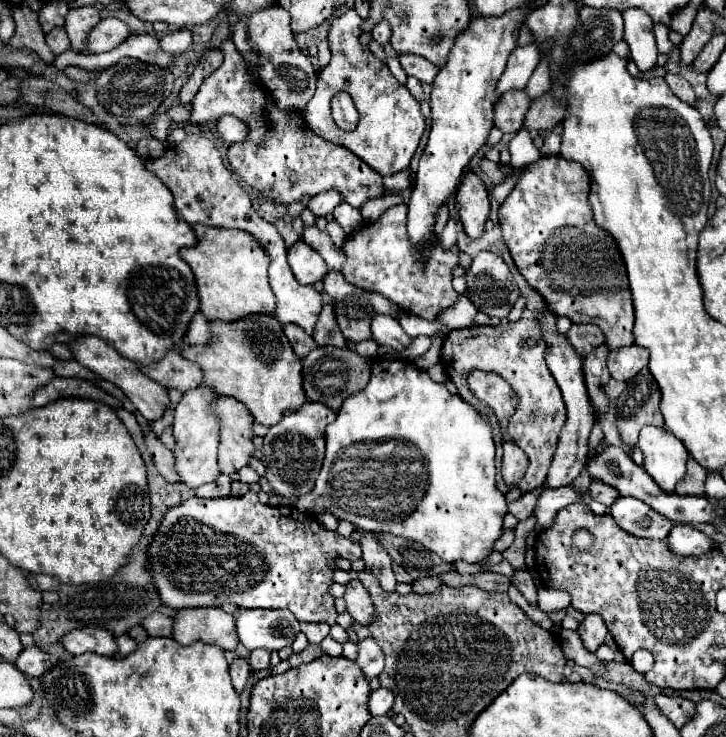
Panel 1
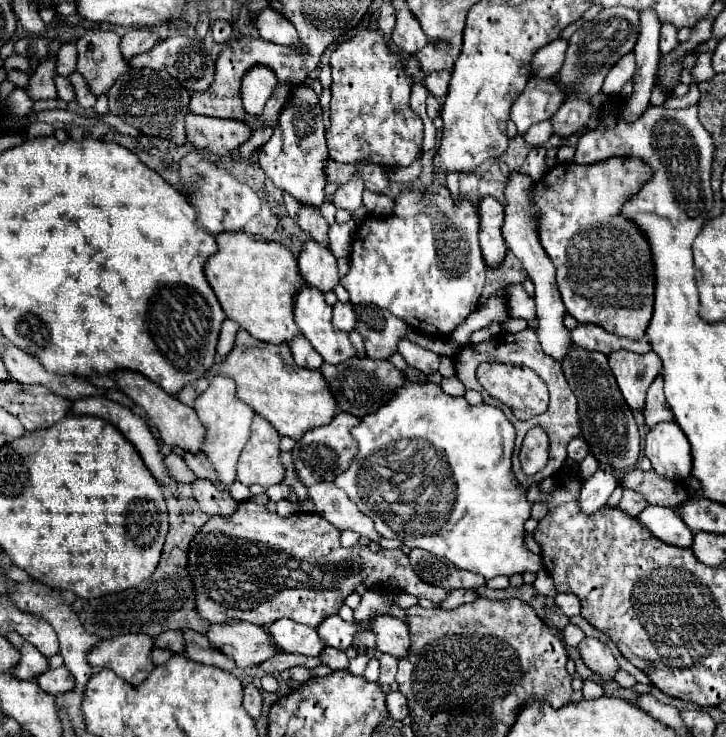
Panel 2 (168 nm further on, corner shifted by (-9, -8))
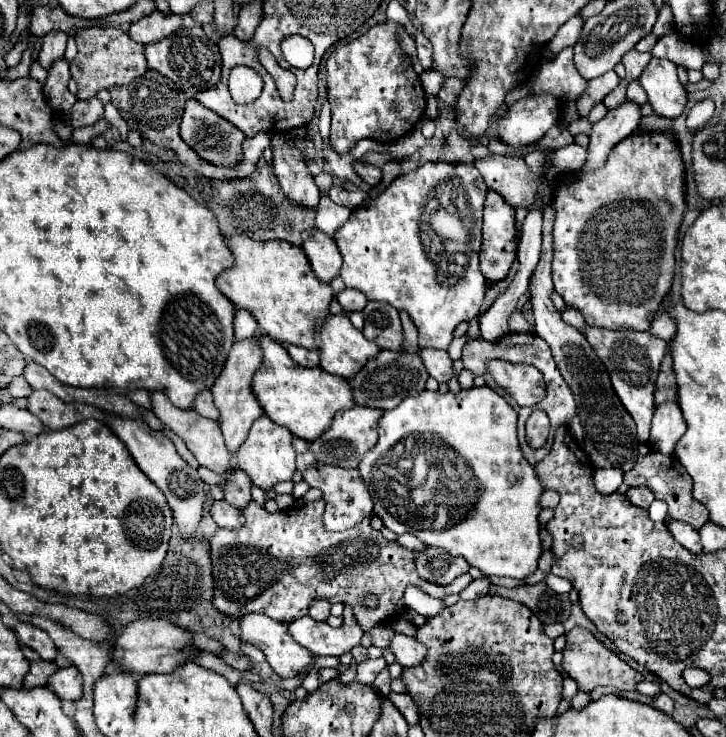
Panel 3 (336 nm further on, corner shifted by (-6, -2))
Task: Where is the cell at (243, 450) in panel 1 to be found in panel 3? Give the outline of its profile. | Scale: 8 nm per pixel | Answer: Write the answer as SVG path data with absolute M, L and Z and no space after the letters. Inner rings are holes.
M263 415L253 423L247 441L239 447L237 467L251 477L253 485L261 487L263 491L271 491L275 483L289 481L295 473L295 451L291 441L293 441L293 435L289 433L289 429L273 423L269 417Z

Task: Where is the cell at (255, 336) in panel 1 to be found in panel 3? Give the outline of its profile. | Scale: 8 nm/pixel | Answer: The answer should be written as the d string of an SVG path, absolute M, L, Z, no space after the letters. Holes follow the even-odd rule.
M267 335L261 337L261 347L263 363L253 377L253 393L265 409L265 415L287 427L295 437L315 441L329 429L337 411L351 409L355 405L355 401L351 401L351 385L347 385L347 379L331 375L321 367L307 369L297 365L287 349Z

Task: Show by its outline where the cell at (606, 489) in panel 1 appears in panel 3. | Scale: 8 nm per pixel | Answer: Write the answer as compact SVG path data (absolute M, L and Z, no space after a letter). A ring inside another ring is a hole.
M631 487L627 491L627 499L641 509L649 509L649 505L653 503L653 493L647 487Z

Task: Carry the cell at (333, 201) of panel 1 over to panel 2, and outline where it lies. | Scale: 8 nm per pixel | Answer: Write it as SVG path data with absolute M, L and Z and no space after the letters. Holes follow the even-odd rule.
M354 177L350 185L346 183L340 191L334 193L332 203L334 203L336 209L346 209L346 211L354 213L356 209L362 207L362 191L364 191L362 181L358 177Z

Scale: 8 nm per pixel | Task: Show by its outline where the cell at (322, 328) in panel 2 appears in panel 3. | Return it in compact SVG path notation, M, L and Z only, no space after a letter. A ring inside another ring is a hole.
M331 315L317 329L321 341L321 367L345 379L351 379L359 369L379 355L379 347L355 329L345 315Z

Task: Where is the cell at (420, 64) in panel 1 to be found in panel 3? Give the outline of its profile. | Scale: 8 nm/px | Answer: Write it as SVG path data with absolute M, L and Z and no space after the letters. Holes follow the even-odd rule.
M449 77L449 79L445 81L445 85L443 85L443 89L439 91L437 97L439 97L445 105L455 107L455 101L457 101L459 93L463 91L463 87L465 87L463 81L459 81L459 79L455 79L455 77Z

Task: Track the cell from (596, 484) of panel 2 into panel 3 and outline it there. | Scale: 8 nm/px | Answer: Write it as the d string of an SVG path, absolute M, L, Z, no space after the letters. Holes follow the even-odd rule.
M595 469L595 487L601 495L615 493L623 483L623 473L619 469Z

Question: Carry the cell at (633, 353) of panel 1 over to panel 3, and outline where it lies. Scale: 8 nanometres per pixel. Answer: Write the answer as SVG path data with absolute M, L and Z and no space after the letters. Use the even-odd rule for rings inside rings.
M587 325L583 329L583 335L589 341L595 355L603 361L603 365L611 377L611 385L615 389L615 395L619 397L623 407L633 417L633 421L637 425L637 439L641 443L647 443L649 441L649 429L651 429L651 417L655 411L655 401L653 401L655 381L659 375L661 359L667 351L667 343L663 339L651 335L651 333L641 333L641 331L631 331L631 329L611 331L611 329Z

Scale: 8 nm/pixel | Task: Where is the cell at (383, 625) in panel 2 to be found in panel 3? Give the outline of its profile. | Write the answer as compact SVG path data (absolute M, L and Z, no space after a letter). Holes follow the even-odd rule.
M401 633L393 635L389 649L395 653L397 661L403 667L415 667L415 665L419 665L423 661L423 655L427 655L427 647L425 645L421 645L417 639L401 635Z

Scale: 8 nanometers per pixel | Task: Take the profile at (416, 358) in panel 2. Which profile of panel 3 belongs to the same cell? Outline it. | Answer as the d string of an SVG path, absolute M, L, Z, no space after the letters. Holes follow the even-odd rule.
M421 349L419 351L425 363L425 369L429 371L429 375L433 379L437 379L439 383L447 383L453 377L453 359L449 357L447 351L439 351L439 349Z

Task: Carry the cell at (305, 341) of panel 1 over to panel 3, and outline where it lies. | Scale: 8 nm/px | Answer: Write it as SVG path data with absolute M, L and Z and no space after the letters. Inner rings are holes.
M287 345L287 351L293 357L293 361L297 361L303 367L317 367L319 365L319 351L315 351L315 349Z

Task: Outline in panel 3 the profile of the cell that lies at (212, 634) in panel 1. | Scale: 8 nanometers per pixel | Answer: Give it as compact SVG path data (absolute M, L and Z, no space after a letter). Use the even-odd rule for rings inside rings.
M249 613L249 615L241 617L241 639L255 645L255 647L259 647L265 653L265 659L269 661L269 665L273 667L273 671L279 677L297 677L299 673L311 669L313 663L315 663L315 655L309 649L303 649L303 645L299 645L287 633L285 623L271 621L271 617L261 615L261 613Z

